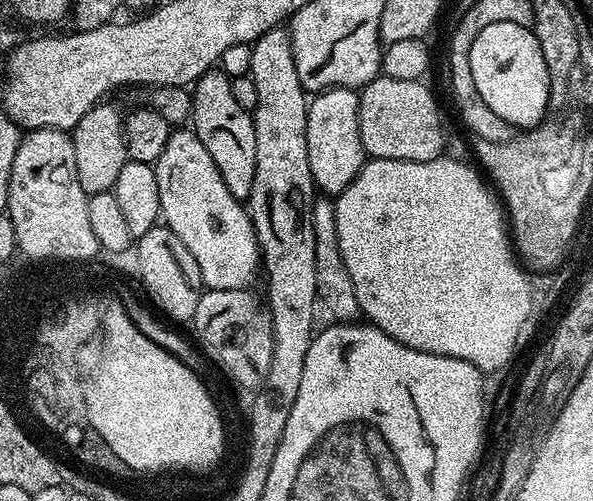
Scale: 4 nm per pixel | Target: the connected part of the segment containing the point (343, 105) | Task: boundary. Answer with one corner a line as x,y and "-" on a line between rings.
326,88
324,92
314,93
310,97
307,105
307,145
309,146
309,170
313,174
313,182
315,183
316,189
331,198
338,196
340,192
345,191
349,186
349,182
353,182
353,178
357,178
357,174
363,169
365,163
365,153
363,151
363,143
361,142
361,130
359,129
359,92
356,89

